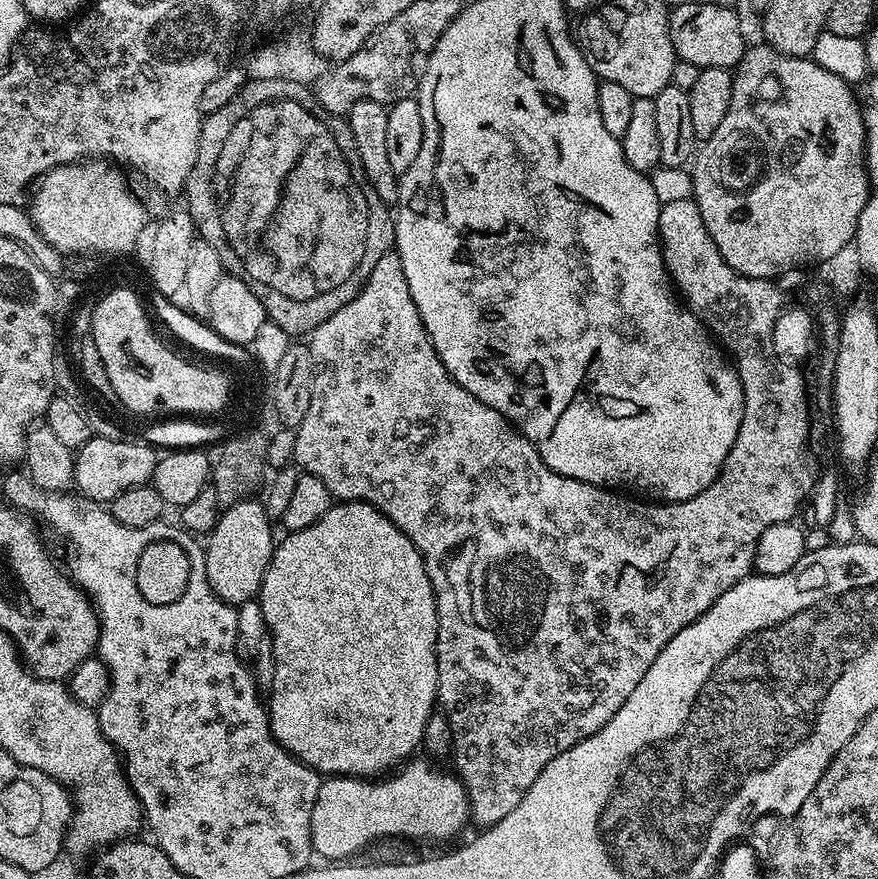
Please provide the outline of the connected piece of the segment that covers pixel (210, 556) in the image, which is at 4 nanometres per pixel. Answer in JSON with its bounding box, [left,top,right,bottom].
[203,498,274,606]

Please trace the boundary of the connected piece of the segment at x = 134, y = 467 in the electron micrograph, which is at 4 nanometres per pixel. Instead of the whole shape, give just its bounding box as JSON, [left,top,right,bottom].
[74,434,158,502]

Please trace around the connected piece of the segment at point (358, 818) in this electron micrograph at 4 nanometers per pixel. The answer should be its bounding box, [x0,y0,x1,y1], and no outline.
[310,759,470,862]

